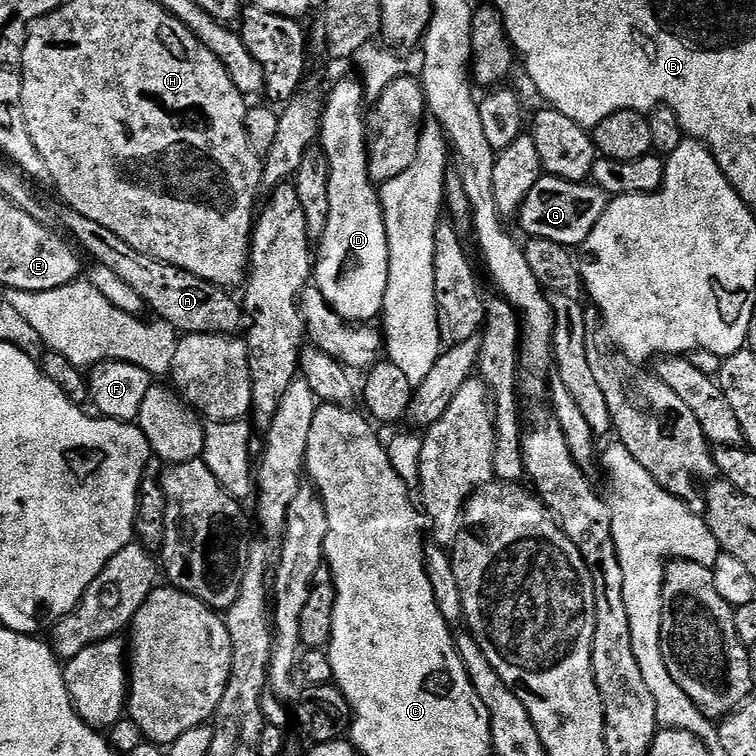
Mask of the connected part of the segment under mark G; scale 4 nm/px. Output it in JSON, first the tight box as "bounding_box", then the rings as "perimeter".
{"bounding_box":[520,174,606,246],"perimeter":[[[544,174],[538,182],[534,182],[520,203],[520,228],[528,238],[549,239],[565,246],[580,246],[603,214],[605,203],[606,194],[591,182],[563,180]]]}

